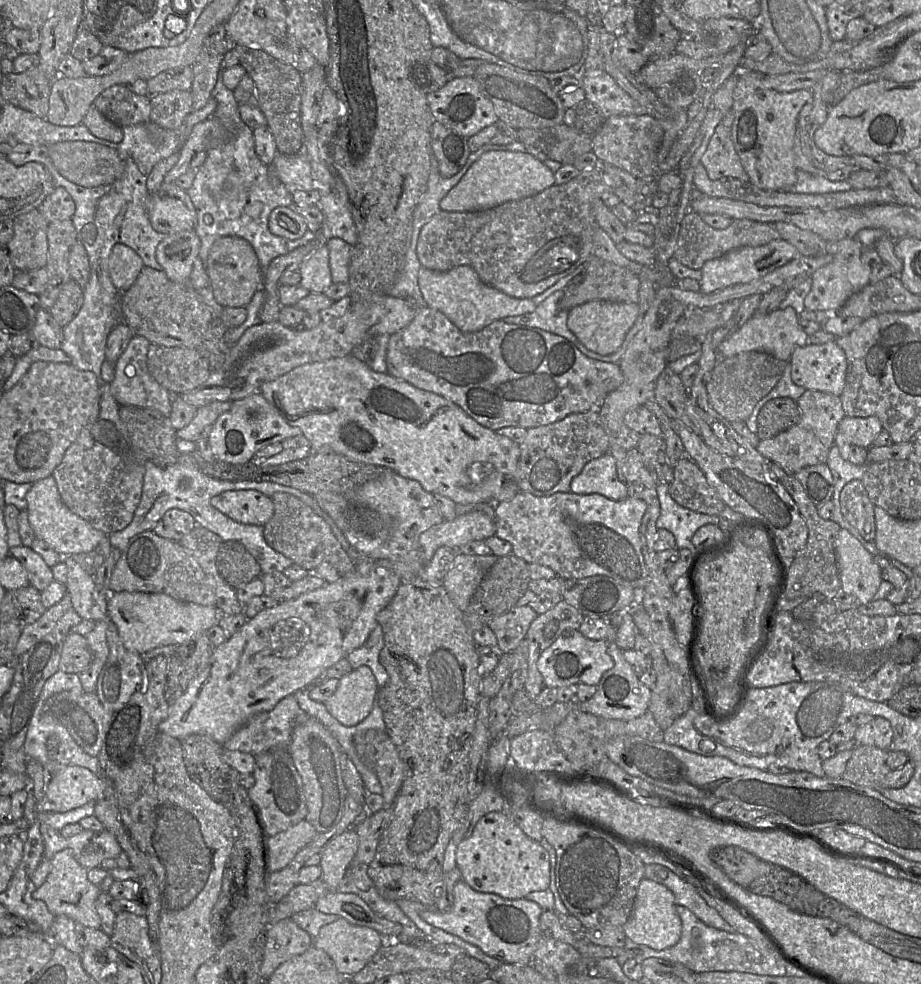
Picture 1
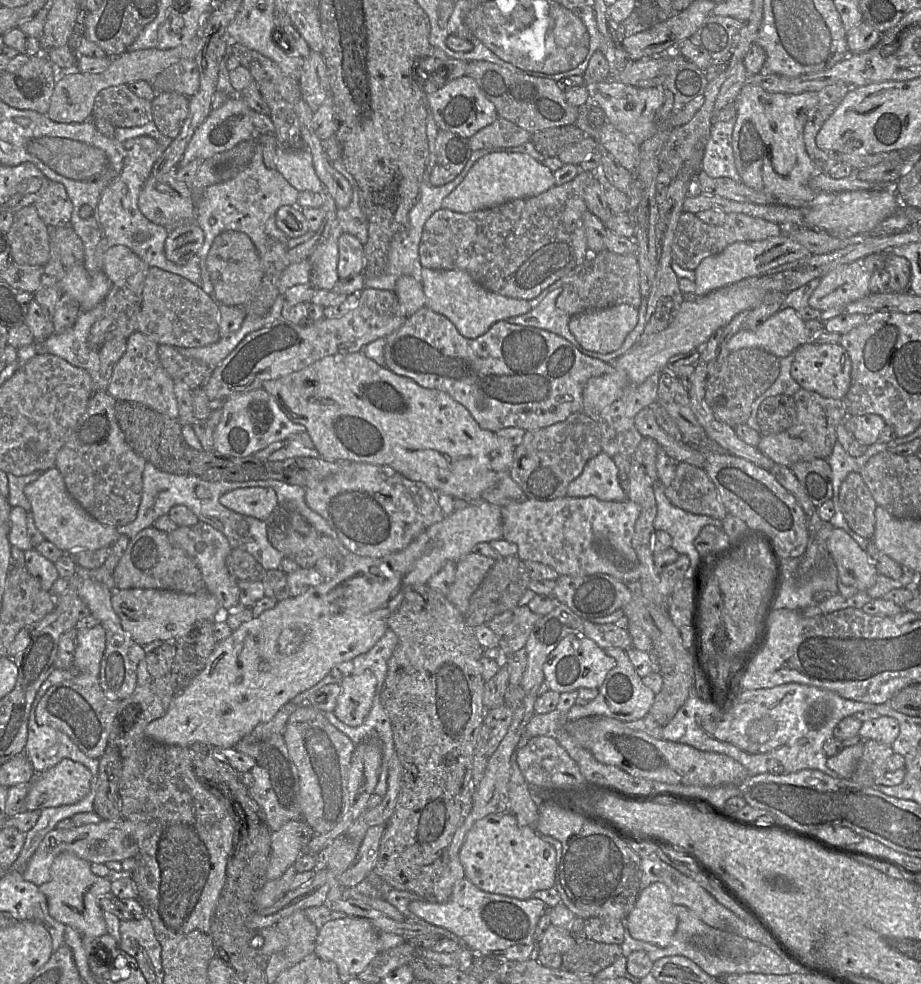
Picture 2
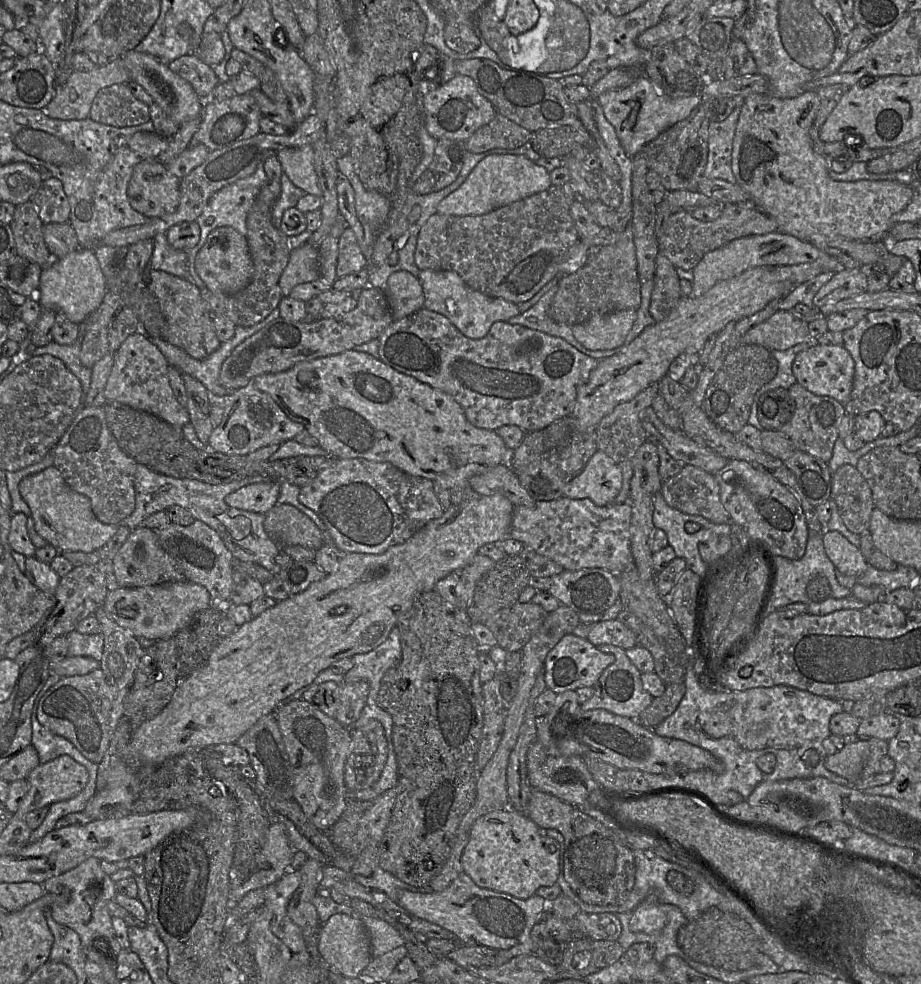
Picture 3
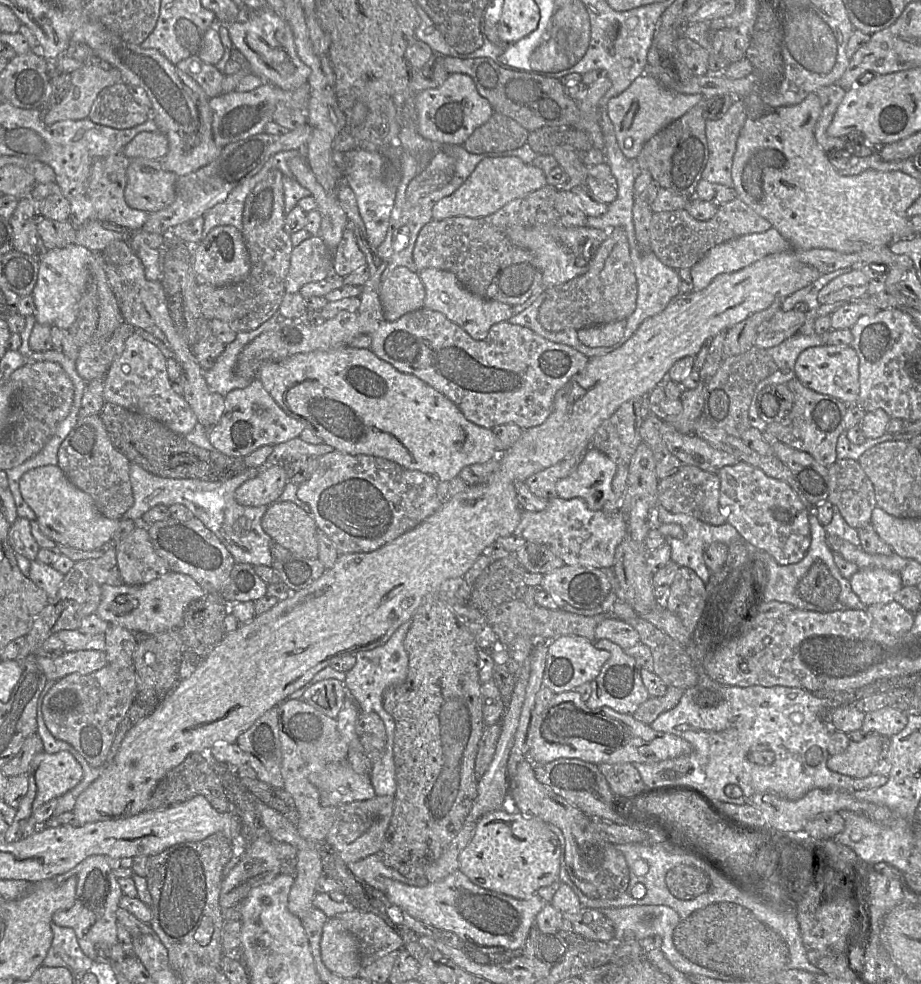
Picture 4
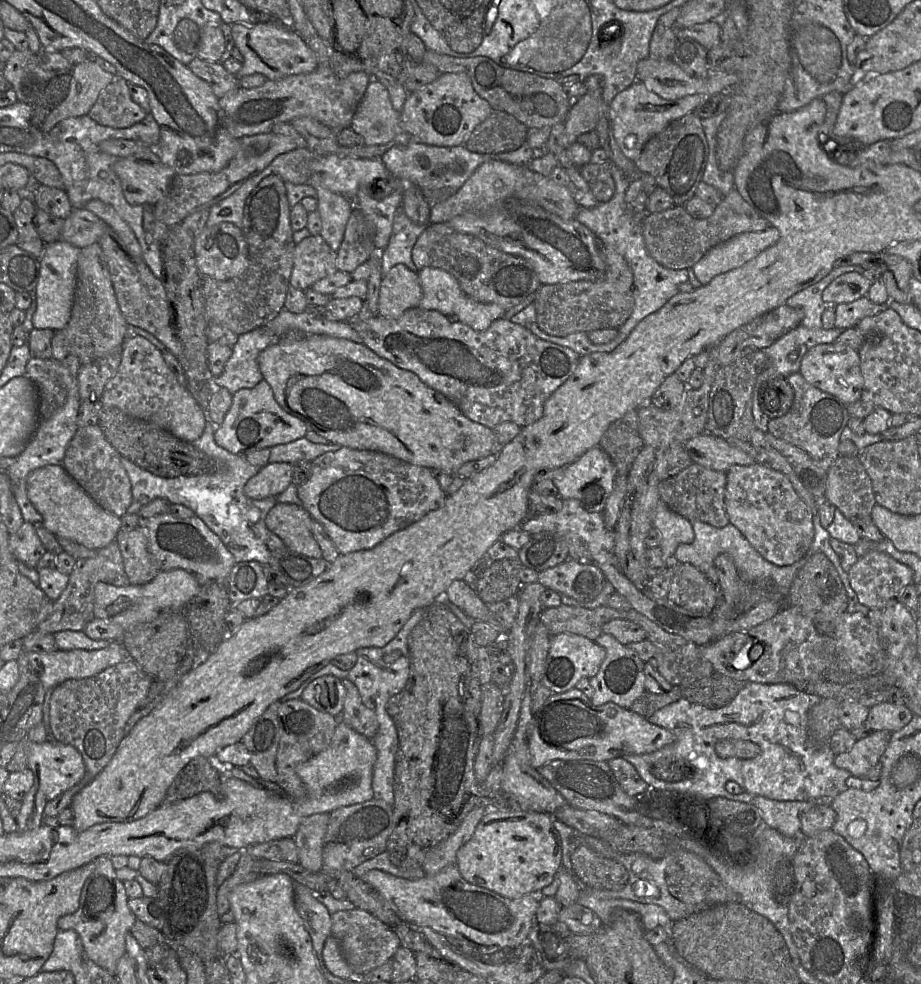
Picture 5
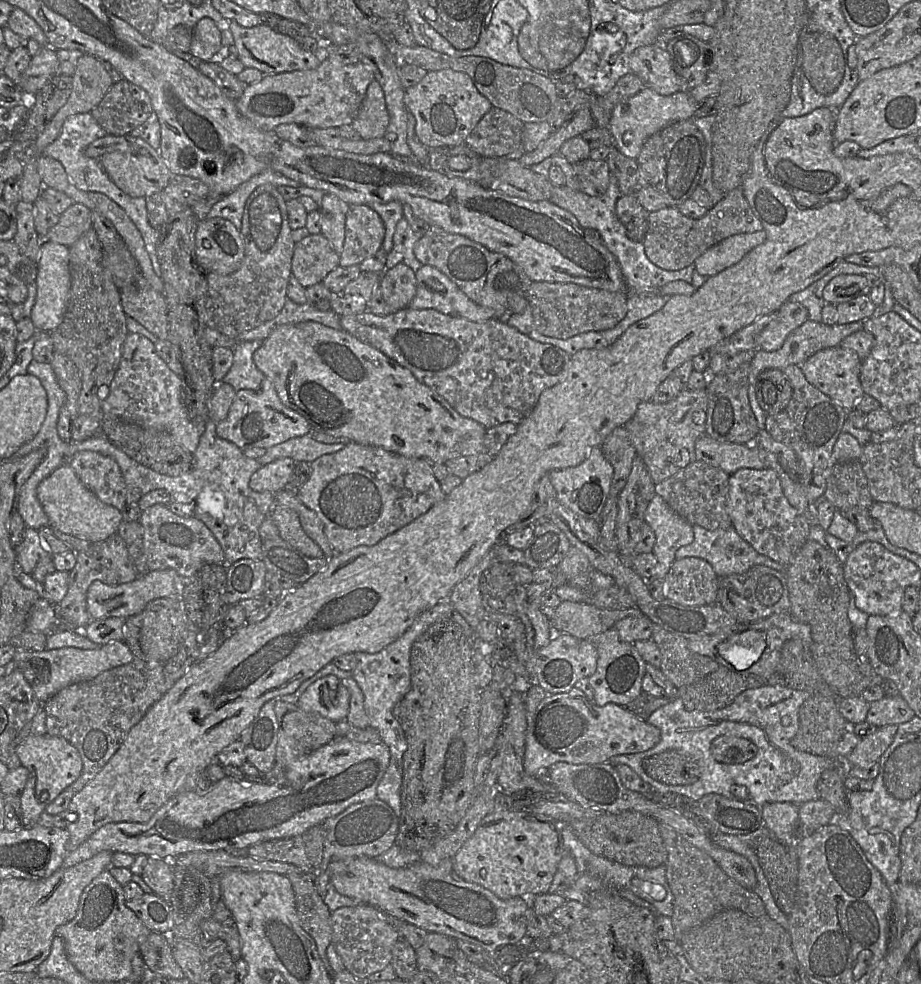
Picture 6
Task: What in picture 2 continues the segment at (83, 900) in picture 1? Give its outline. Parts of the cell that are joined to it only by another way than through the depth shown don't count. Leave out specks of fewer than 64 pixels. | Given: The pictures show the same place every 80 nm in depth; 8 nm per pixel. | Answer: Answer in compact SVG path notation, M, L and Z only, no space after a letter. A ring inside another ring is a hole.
M63 852L56 856L50 869L50 880L40 885L47 898L48 912L56 921L76 929L82 936L99 937L107 934L100 897L110 894L111 882L91 871L91 863L76 855Z

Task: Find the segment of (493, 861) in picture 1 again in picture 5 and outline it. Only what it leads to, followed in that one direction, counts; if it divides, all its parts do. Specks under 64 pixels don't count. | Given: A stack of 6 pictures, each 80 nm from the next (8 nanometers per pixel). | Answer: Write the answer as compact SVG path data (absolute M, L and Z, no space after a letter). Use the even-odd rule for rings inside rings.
M489 809L469 841L457 851L456 866L467 882L491 890L504 898L539 896L561 868L561 840L553 826L553 816L533 811Z

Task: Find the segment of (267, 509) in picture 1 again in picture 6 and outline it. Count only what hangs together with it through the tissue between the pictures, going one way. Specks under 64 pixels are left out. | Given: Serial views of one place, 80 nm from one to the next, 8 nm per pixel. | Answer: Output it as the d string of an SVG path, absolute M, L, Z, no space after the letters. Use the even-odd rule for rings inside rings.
M291 458L277 459L262 465L250 478L249 487L256 492L277 493L289 487L289 481L295 468Z

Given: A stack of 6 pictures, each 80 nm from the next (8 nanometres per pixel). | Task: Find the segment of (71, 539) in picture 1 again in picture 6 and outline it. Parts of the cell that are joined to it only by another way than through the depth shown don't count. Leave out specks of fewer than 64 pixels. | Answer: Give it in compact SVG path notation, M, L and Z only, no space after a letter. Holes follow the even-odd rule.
M64 463L44 478L37 487L37 498L48 517L48 525L90 543L107 539L118 532L123 513L103 503L78 478L73 468Z

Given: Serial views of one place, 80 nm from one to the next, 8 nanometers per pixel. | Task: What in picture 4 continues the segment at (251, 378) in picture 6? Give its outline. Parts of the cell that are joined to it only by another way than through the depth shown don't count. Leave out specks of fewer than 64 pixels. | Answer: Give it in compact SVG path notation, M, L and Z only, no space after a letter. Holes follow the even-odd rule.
M278 312L254 330L237 332L235 340L225 346L214 366L204 370L204 377L211 392L226 396L233 390L243 389L251 384L253 379L246 379L235 373L238 357L247 344L263 332L274 328L281 319L285 318Z

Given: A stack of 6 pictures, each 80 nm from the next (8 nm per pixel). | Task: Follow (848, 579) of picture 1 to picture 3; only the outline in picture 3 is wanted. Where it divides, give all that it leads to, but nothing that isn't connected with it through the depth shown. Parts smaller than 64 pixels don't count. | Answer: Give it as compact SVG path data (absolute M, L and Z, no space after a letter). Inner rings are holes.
M823 531L823 544L827 556L841 573L860 576L869 566L860 548L838 531Z

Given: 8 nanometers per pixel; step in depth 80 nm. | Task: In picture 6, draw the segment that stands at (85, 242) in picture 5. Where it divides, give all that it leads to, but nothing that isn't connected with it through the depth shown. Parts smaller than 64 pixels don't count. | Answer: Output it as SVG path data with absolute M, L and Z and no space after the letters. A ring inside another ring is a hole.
M73 203L60 216L59 221L54 225L43 240L52 241L70 247L80 236L92 227L92 211L80 203Z

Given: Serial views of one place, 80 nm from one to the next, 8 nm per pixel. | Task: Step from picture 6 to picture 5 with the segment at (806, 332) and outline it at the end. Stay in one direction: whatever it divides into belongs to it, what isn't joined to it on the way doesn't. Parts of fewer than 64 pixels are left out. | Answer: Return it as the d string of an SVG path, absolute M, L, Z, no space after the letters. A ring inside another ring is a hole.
M799 325L796 328L790 330L788 333L780 337L776 340L771 346L762 349L765 355L769 359L769 367L762 371L757 379L753 389L753 396L752 396L752 415L754 419L754 424L756 429L761 430L762 432L768 432L768 421L769 417L765 415L759 406L758 396L759 396L759 389L765 381L781 376L787 378L789 375L799 372L801 361L803 356L806 352L818 345L818 344L831 344L834 343L837 337L844 331L845 329L839 328L831 328L831 329L824 329L824 328L817 328L817 329L809 329L803 325Z

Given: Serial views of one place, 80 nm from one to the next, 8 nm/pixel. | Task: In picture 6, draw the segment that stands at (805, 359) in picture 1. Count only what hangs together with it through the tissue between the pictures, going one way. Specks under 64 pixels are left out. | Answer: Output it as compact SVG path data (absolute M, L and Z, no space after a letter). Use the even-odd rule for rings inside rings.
M835 346L817 351L800 367L810 384L850 412L854 409L855 403L864 395L860 380L861 362L855 351Z

